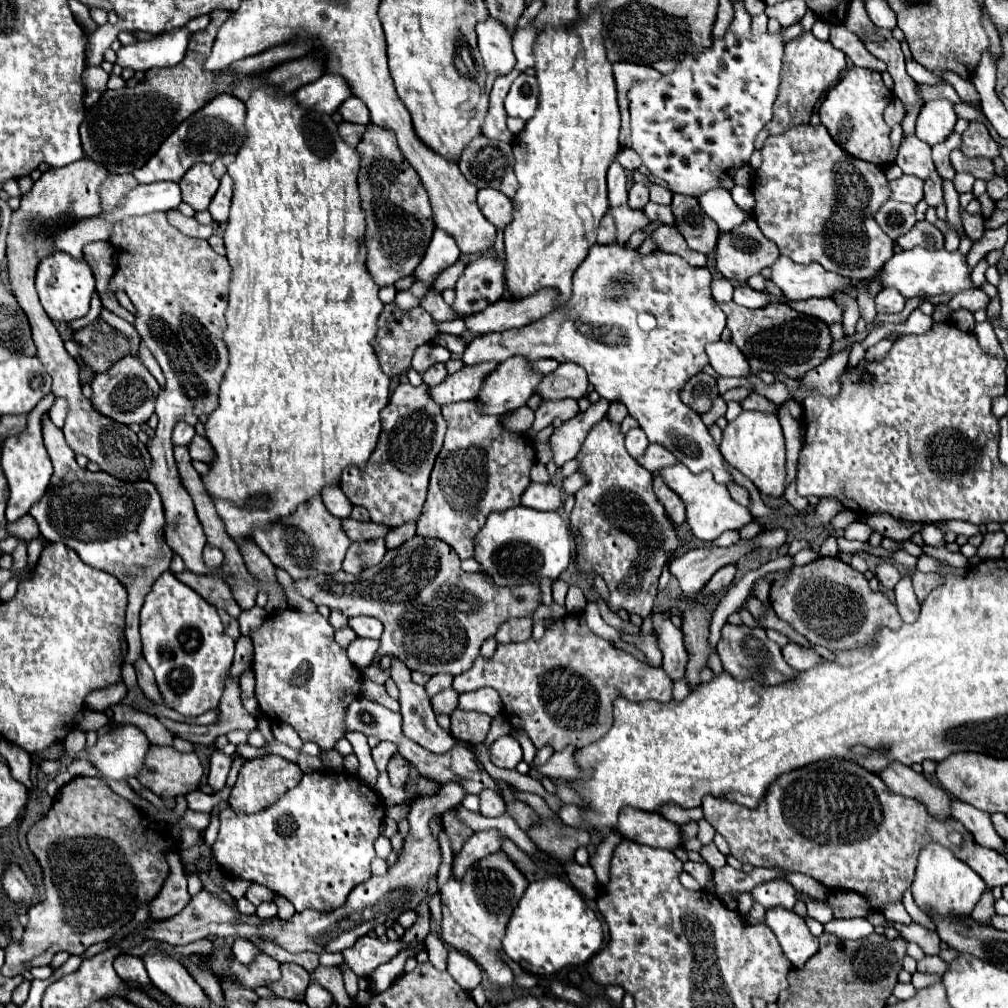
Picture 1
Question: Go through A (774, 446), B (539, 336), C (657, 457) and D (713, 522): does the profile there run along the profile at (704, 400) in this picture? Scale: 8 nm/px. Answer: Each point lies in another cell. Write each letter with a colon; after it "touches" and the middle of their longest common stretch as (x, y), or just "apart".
A: apart
B: touches (682, 400)
C: apart
D: apart

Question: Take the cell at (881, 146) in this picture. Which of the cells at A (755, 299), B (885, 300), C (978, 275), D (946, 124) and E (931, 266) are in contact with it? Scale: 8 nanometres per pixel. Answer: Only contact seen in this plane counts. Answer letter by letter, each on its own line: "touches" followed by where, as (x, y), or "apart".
A: apart
B: apart
C: apart
D: apart
E: apart

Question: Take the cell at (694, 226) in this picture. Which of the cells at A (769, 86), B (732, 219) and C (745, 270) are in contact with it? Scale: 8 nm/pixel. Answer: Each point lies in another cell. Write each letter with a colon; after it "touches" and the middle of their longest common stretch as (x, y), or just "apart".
A: touches (685, 195)
B: touches (708, 215)
C: touches (716, 243)

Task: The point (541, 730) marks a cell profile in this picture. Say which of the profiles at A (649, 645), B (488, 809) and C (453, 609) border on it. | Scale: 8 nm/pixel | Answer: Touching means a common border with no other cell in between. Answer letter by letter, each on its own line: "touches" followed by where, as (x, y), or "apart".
A: touches (654, 665)
B: apart
C: touches (469, 668)

